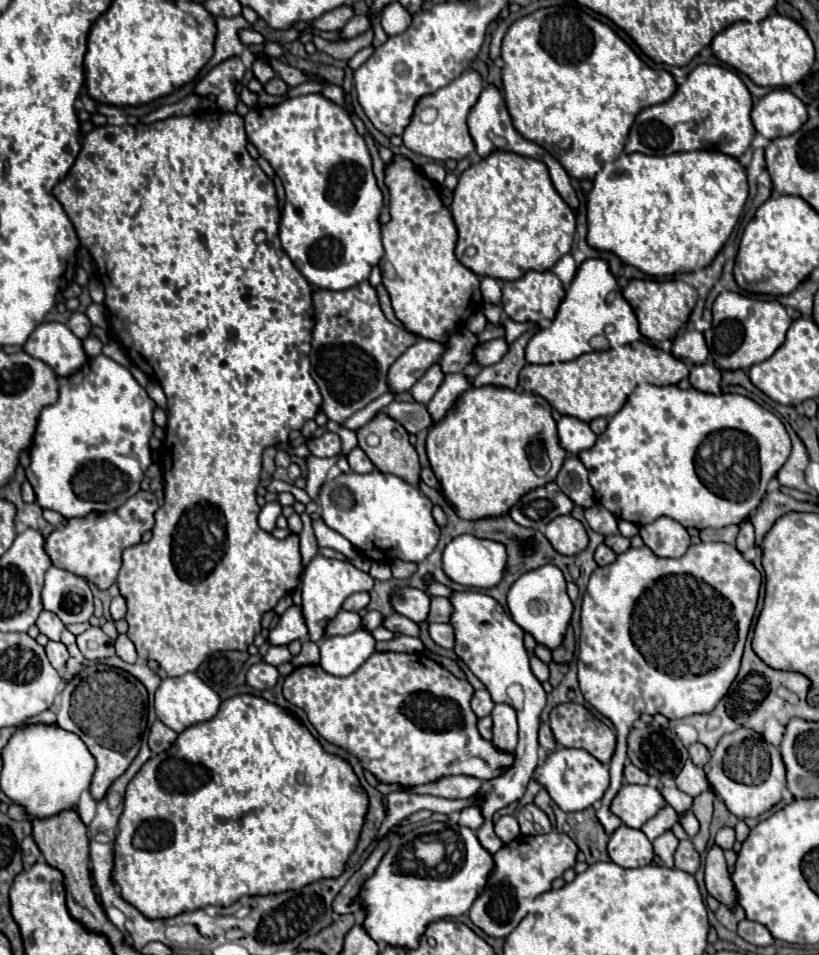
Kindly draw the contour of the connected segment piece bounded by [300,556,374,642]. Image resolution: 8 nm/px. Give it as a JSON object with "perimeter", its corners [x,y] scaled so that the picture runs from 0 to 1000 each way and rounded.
{"perimeter":[[[383,582],[374,595],[371,607],[369,607],[369,641],[371,651],[376,658],[376,666],[381,672],[391,672],[396,668],[396,653],[410,645],[410,641],[418,637],[418,630],[435,620],[452,620],[457,614],[457,605],[437,595],[432,595],[422,586],[403,586],[396,582]]]}

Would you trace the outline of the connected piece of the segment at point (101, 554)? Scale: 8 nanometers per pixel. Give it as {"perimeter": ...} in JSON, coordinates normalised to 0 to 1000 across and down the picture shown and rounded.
{"perimeter":[[[166,515],[166,519],[156,521],[147,532],[137,536],[110,536],[103,542],[81,545],[81,549],[68,551],[56,563],[56,578],[63,586],[63,593],[78,595],[107,609],[112,609],[120,618],[132,618],[142,612],[144,597],[149,593],[149,578],[159,572],[171,570],[173,559],[186,555],[188,536],[193,534],[193,526],[186,515]]]}

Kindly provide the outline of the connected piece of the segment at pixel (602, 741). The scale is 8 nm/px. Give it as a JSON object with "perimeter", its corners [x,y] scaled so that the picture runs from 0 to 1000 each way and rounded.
{"perimeter":[[[701,735],[679,739],[672,748],[672,760],[681,779],[691,783],[713,783],[735,800],[745,798],[752,783],[752,769],[713,739]]]}

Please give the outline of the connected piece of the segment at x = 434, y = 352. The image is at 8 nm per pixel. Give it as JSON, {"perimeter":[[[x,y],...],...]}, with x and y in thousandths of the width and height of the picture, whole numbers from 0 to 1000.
{"perimeter":[[[508,356],[474,387],[474,408],[488,413],[501,408],[508,398],[542,371],[545,362],[527,356]]]}

